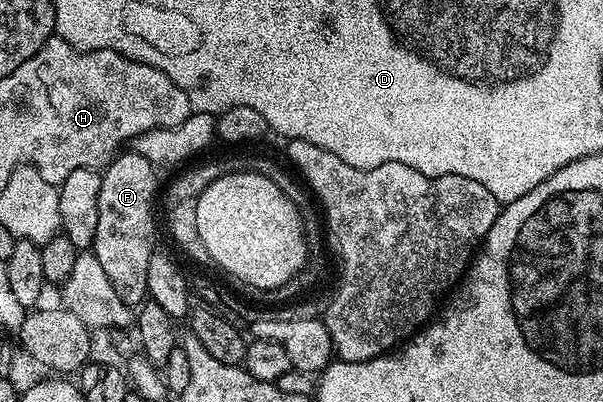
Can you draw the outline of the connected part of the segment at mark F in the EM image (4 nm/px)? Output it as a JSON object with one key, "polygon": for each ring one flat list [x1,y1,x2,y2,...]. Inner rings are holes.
{"polygon":[[132,150,123,151,106,165,100,182,100,214,96,221,96,238,93,253,104,266,104,274,108,274,108,282,112,282,112,290,120,297,120,302,138,306,147,299,146,283,148,282,148,258,156,250,154,244,154,195,158,192,158,176,156,165,148,162,140,154]]}

